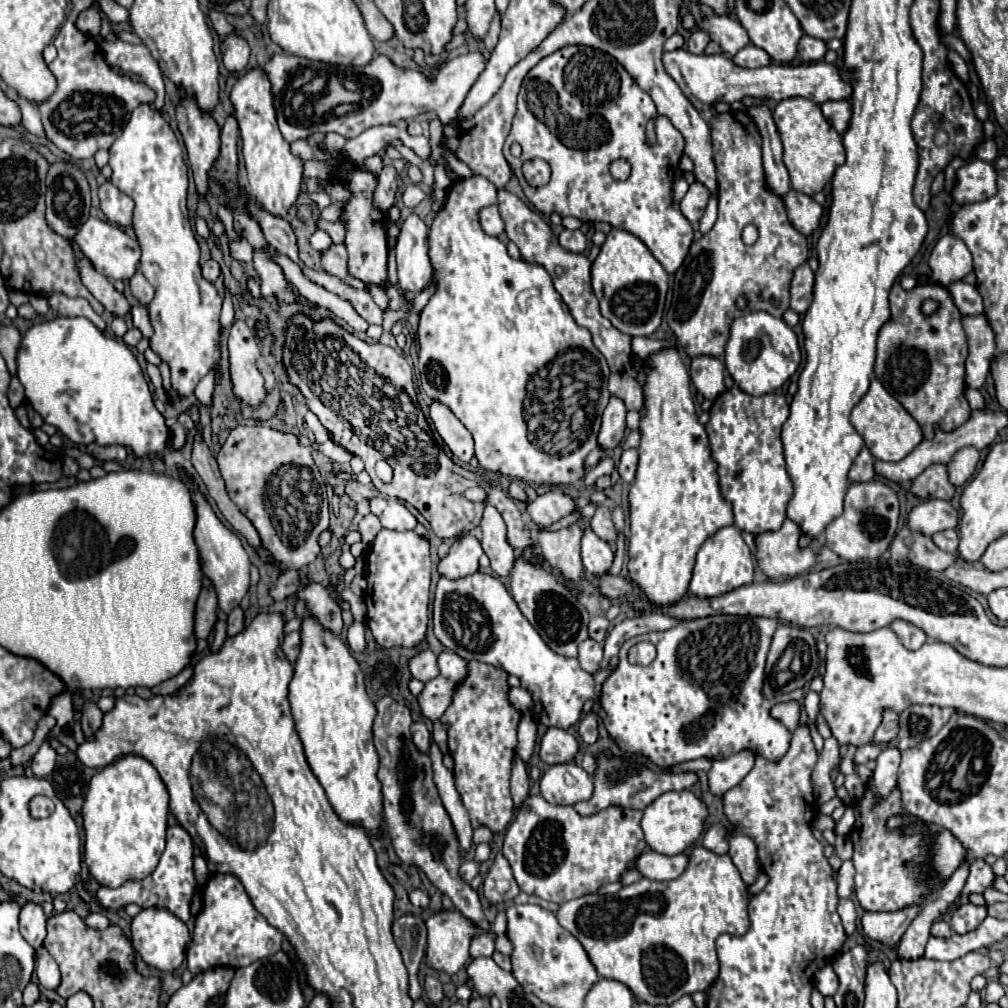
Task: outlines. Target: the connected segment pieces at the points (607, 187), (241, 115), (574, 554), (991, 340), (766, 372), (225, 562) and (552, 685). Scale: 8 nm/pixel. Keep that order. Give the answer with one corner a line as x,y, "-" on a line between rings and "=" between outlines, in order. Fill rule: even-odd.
565,46
551,54
551,62
547,62
545,56
525,76
517,100
517,114
513,118
513,128
505,140
503,152
513,174
519,178
525,196
539,212
547,216
551,212
557,212
561,216
575,216
583,222
607,222
613,228
627,230
645,242
645,246
669,274
675,274
683,264
685,256
689,254
689,246
693,244
693,228
687,222
687,218
683,218
681,211
673,207
673,196
671,196
675,170
683,154
683,144
685,142
679,130
673,128
669,118
657,116
655,102
651,100
651,96
635,84
629,72
613,56
589,46
-
649,118
655,118
655,134
657,134
655,144
647,144
645,124
649,122
-
513,142
519,142
523,148
519,158
515,158
509,152
509,146
-
533,158
549,162
551,182
547,186
533,188
525,182
521,166
523,162
-
621,158
631,164
631,174
627,180
615,180
609,172
611,162
=
261,66
251,68
235,82
231,90
231,104
243,140
243,158
249,174
249,194
259,204
263,204
267,212
283,216
299,198
303,180
303,160
291,152
289,142
283,138
277,126
271,82
=
577,524
567,526
565,530
539,530
535,536
535,544
539,546
543,558
569,580
579,580
585,570
579,556
579,542
583,530
=
984,314
965,316
962,326
969,340
969,356
965,362
965,382
971,388
981,388
991,370
995,356
995,334
=
751,312
739,316
731,324
731,336
725,348
725,368
739,384
739,388
751,396
763,396
781,388
799,368
801,350
797,334
781,320
767,312
=
193,492
193,500
197,506
197,524
195,524
195,542
199,548
199,556
201,556
201,566
203,566
203,574
213,582
215,592
217,592
217,600
219,600
219,610
229,614
235,606
239,606
239,602
243,600
243,596
247,594
249,588
249,556
243,550
241,540
227,528
221,524
221,520
215,516
215,512
211,510
211,506
207,504
207,500
203,498
201,492
=
483,572
461,580
441,576
433,602
433,626
439,642
463,660
479,660
517,676
521,688
527,688
533,696
531,712
535,720
547,728
571,728
579,722
585,700
595,698
593,676
581,670
577,658
555,654
543,642
495,576

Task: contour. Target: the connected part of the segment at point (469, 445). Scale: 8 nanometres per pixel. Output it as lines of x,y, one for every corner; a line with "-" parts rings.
441,402
431,404
431,420
443,438
443,442
449,446
453,456
457,456
461,462
471,462
475,456
473,450
473,436
471,432
453,416
453,412
443,406

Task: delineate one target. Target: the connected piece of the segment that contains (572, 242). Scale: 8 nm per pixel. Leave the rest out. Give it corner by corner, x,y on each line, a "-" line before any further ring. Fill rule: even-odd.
563,230
559,234
559,244
569,252
583,252
585,250
585,236
581,230

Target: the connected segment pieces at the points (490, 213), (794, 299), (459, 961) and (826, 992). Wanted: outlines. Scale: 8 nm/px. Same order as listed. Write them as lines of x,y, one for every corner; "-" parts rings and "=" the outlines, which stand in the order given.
485,206
479,212
479,222
489,236
501,236
503,234
503,218
501,218
497,206
=
801,264
795,274
793,274
793,282
791,282
791,310
795,310
797,314
805,314
811,300
813,300
813,284
815,284
815,276
809,268
809,264
=
441,910
429,916
427,932
427,964
447,974
459,972
469,960
471,940
487,934
457,910
=
825,964
821,970
817,970
815,974
815,986
823,996
833,996
839,982
837,982
837,974
833,970
831,964

